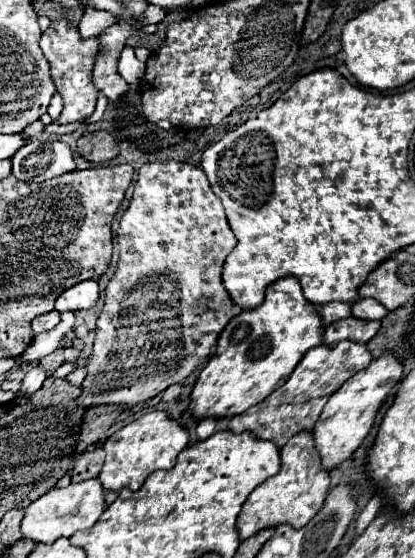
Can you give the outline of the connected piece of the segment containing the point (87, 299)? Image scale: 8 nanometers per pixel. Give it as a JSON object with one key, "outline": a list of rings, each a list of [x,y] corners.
{"outline":[[[80,281],[66,289],[56,299],[56,311],[78,311],[78,309],[90,309],[98,301],[98,283],[92,281]]]}

